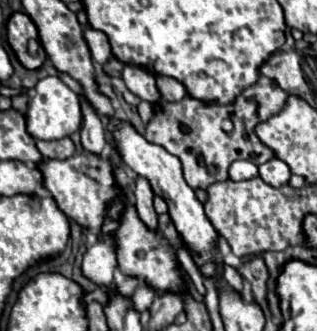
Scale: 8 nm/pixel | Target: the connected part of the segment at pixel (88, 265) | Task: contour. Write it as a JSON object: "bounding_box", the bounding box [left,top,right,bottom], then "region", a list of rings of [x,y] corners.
{"bounding_box":[83,194,127,286],"region":[[[127,194],[121,196],[109,208],[105,226],[99,234],[99,240],[85,252],[85,258],[83,258],[83,274],[89,280],[93,280],[95,284],[101,284],[101,286],[111,286],[113,284],[113,272],[117,268],[117,258],[115,258],[115,240],[113,240],[111,232],[117,228],[115,218],[119,216],[125,200],[127,200]]]}

